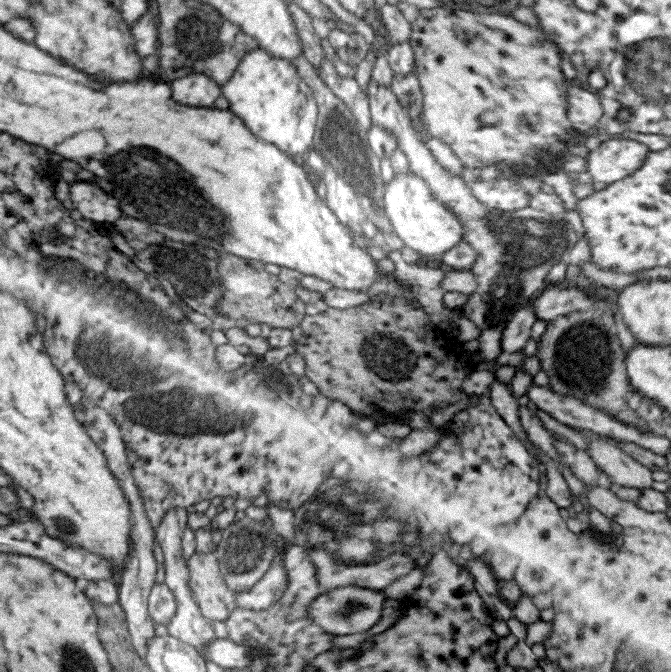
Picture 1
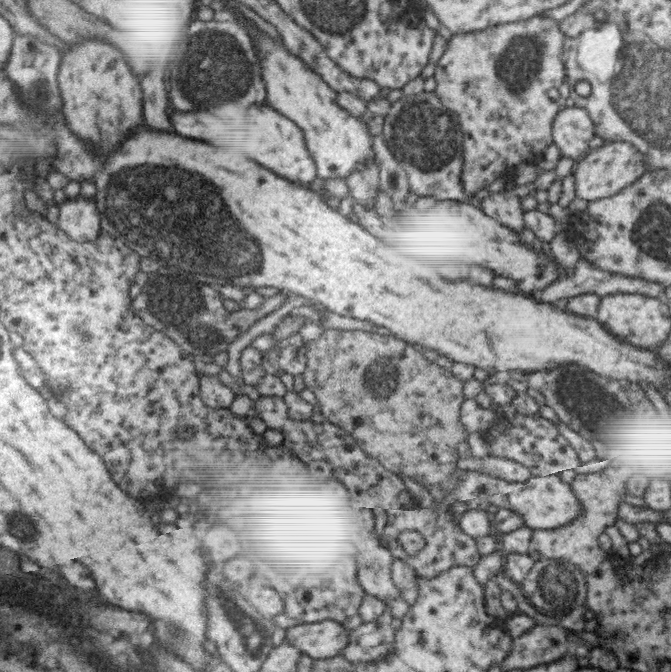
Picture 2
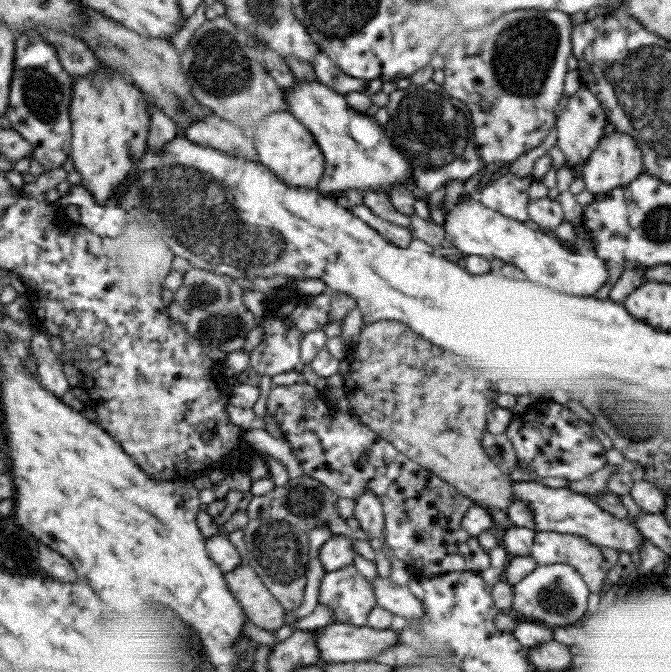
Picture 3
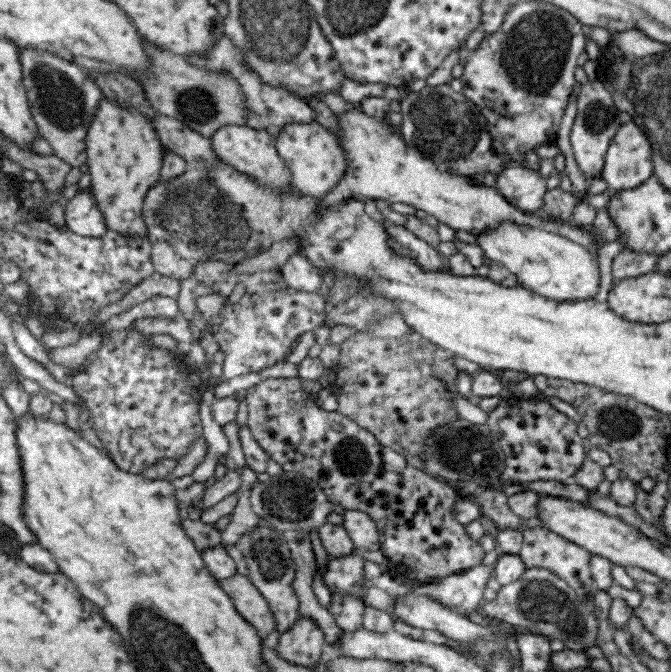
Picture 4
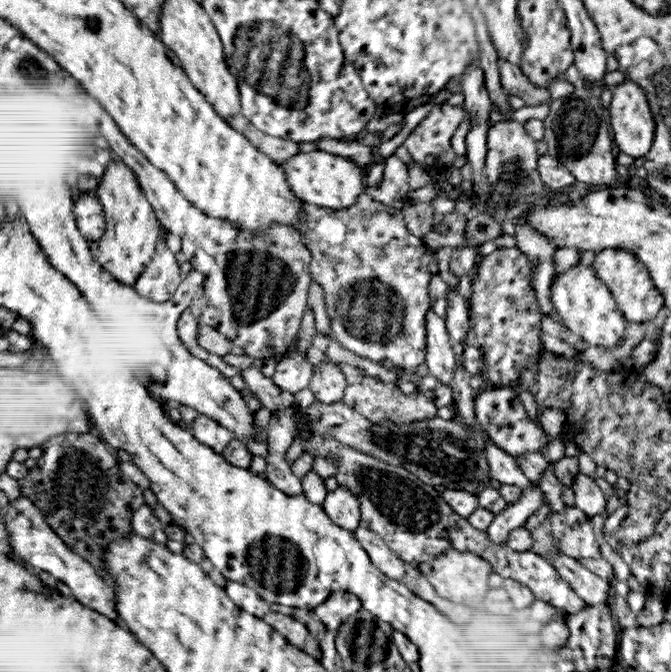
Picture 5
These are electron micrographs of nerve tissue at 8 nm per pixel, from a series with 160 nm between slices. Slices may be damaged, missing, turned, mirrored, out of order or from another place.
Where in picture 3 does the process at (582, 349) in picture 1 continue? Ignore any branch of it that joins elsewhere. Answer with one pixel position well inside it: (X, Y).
(652, 432)

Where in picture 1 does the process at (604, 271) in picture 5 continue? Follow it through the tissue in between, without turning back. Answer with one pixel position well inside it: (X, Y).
(667, 311)

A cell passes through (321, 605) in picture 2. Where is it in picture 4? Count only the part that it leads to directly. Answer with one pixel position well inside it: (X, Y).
(346, 611)

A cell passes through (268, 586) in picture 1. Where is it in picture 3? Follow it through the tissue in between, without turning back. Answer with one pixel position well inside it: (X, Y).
(337, 552)

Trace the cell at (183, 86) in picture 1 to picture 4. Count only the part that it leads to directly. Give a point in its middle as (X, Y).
(252, 150)

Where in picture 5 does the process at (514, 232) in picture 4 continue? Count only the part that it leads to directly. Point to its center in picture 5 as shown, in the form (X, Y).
(584, 305)

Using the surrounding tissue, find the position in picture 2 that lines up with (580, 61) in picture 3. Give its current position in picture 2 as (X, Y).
(577, 65)

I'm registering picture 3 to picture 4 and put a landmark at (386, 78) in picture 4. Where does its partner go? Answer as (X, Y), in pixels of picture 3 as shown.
(372, 78)

